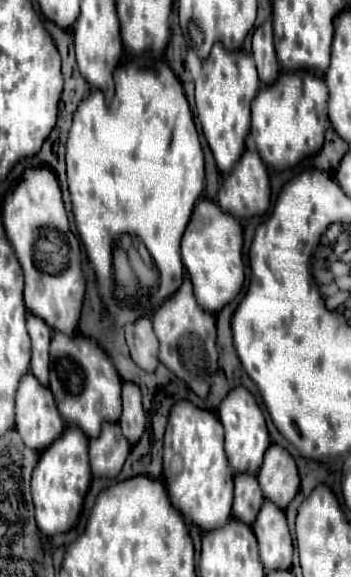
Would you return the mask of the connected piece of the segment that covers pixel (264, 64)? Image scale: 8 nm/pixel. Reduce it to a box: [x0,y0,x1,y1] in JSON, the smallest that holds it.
[253,21,281,85]

